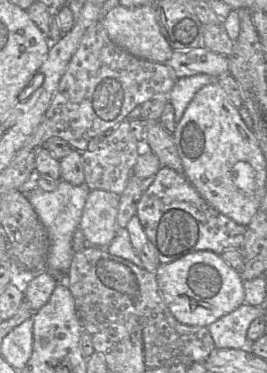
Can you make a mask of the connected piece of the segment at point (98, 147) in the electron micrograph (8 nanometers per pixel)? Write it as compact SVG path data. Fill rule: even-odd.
M123 120L113 130L91 140L86 150L81 152L85 184L90 190L105 190L120 195L126 186L136 164L139 141L130 131L130 120Z

